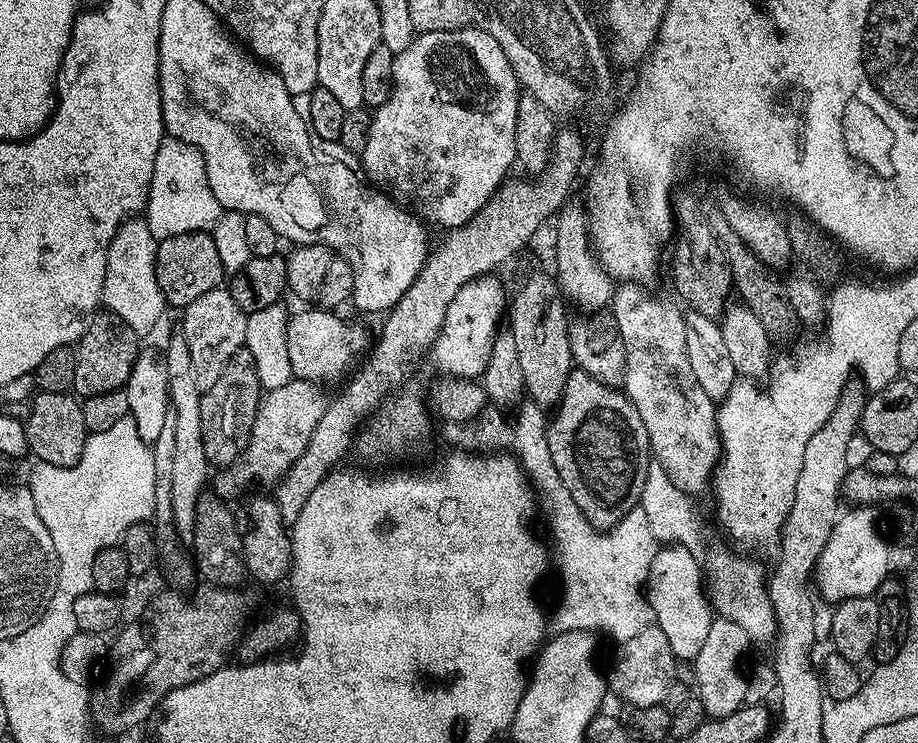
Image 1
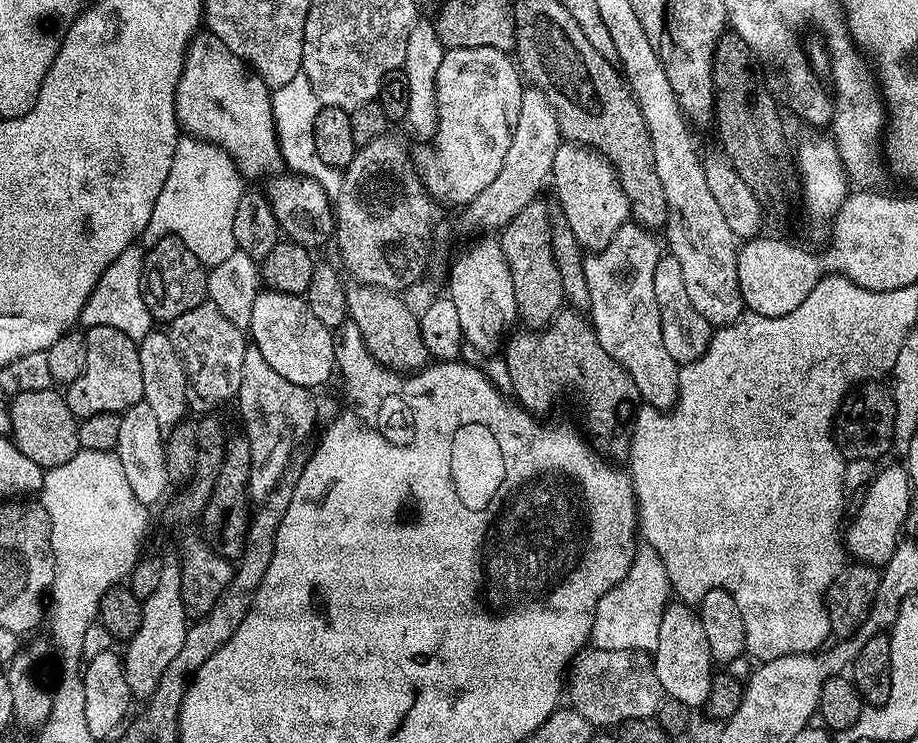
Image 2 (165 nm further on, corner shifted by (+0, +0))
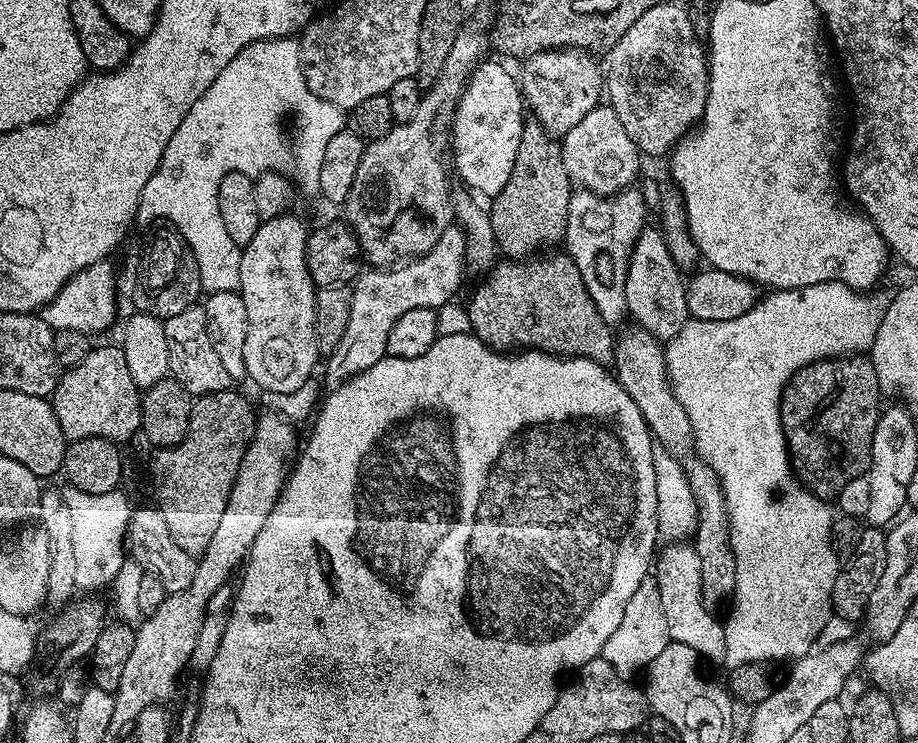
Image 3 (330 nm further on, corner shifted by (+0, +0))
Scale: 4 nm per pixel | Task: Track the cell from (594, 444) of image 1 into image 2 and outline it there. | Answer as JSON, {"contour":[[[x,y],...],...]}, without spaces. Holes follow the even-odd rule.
{"contour":[[[562,310],[543,330],[520,330],[517,336],[509,335],[502,348],[503,356],[512,383],[511,395],[520,407],[533,414],[544,414],[540,412],[550,411],[563,392],[573,392],[584,407],[587,435],[597,445],[600,443],[605,453],[613,452],[620,457],[627,453],[632,422],[641,403],[640,391],[626,369],[602,350],[602,342],[598,342],[596,331],[585,315],[576,310]]]}

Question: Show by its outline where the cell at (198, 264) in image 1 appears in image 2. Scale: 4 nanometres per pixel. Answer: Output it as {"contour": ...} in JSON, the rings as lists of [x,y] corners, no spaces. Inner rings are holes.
{"contour":[[[163,236],[144,257],[144,301],[153,321],[177,320],[186,310],[208,300],[208,268],[177,236]]]}

